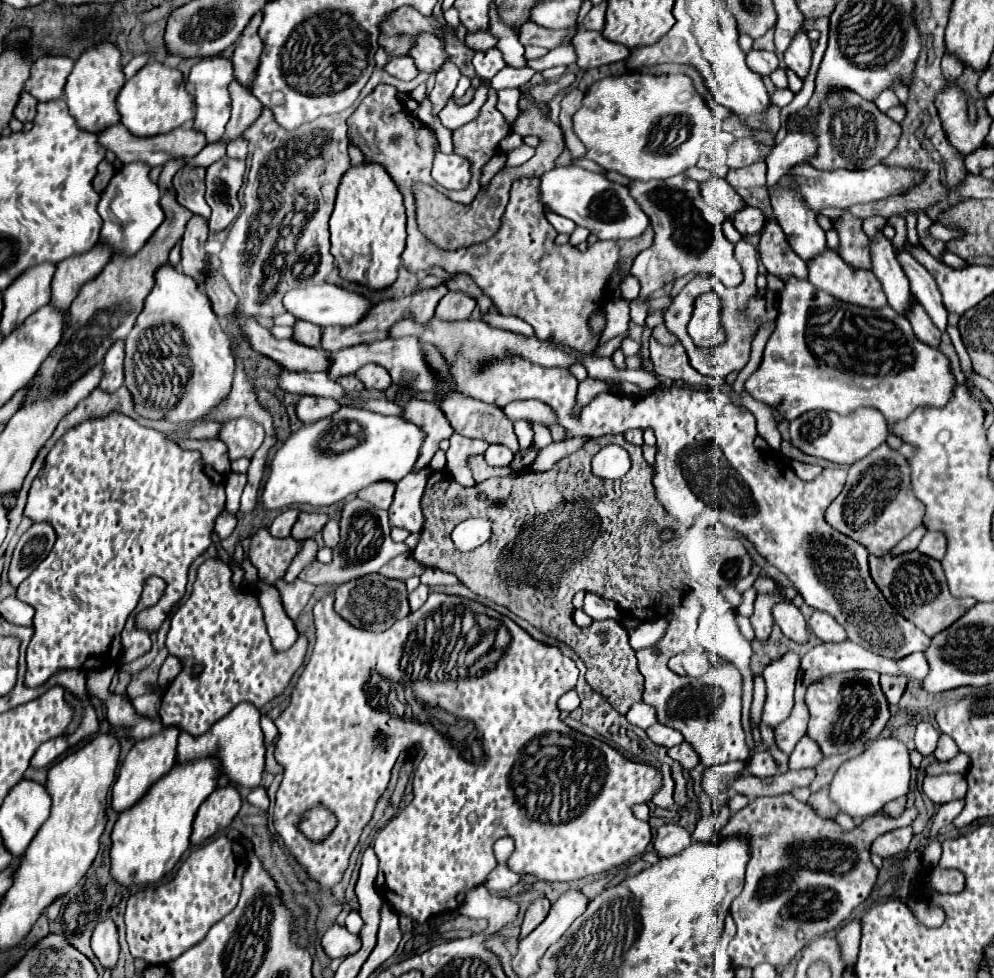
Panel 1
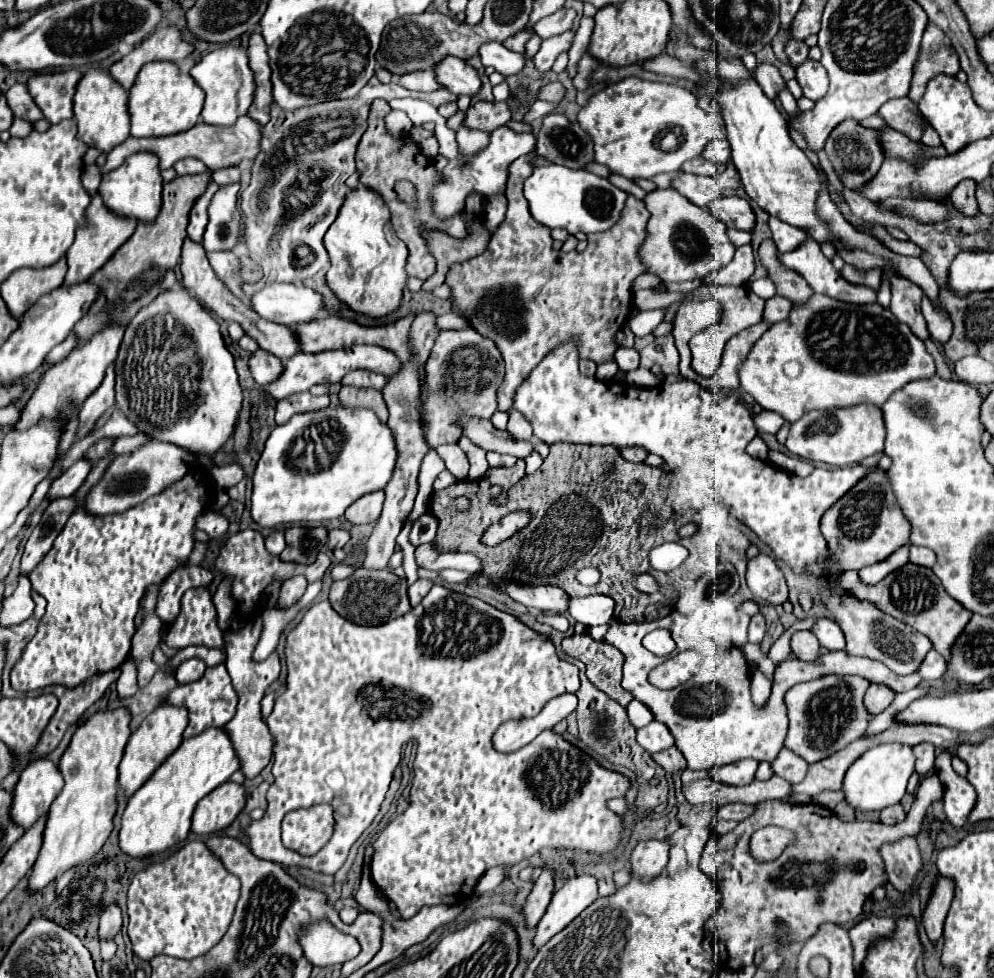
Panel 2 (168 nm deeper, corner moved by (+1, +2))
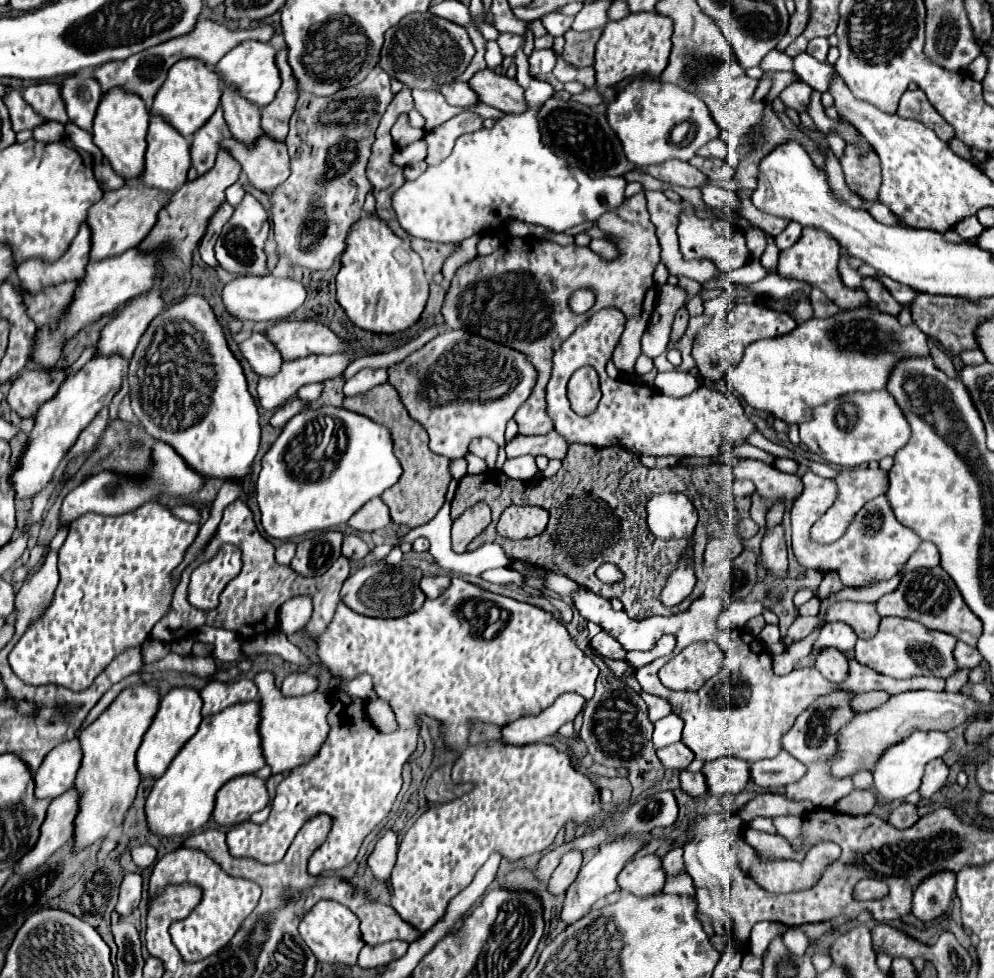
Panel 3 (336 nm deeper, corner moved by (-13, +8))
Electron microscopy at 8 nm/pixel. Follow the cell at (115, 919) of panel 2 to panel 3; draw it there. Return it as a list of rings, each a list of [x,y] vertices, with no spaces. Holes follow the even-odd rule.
[[[131,872],[123,878],[121,888],[119,888],[119,900],[117,900],[117,912],[121,916],[127,916],[129,912],[133,912],[139,902],[141,902],[141,874],[139,872]]]

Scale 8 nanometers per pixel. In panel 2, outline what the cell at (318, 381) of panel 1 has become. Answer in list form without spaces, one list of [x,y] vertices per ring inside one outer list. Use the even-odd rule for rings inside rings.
[[[257,350],[249,360],[253,378],[261,386],[269,386],[269,382],[275,382],[281,378],[283,364],[279,358],[273,358],[273,354],[265,354],[265,350]]]

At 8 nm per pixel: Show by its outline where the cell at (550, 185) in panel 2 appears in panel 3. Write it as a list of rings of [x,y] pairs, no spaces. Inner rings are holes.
[[[521,48],[519,52],[515,52],[515,64],[517,64],[517,82],[525,88],[529,110],[519,116],[503,116],[501,120],[495,122],[491,130],[477,130],[471,134],[463,134],[457,140],[449,158],[445,158],[437,166],[427,166],[427,170],[417,180],[405,182],[393,194],[393,210],[397,214],[401,228],[407,234],[429,242],[461,244],[465,238],[473,234],[493,232],[493,216],[497,216],[501,222],[519,220],[519,222],[539,224],[553,232],[563,232],[581,222],[597,222],[601,214],[605,214],[607,210],[615,210],[625,200],[623,196],[627,186],[625,178],[609,178],[609,176],[591,178],[581,168],[571,168],[565,160],[555,156],[553,150],[541,142],[537,110],[549,96],[553,96],[553,88],[551,84],[531,78],[527,74],[529,64]]]

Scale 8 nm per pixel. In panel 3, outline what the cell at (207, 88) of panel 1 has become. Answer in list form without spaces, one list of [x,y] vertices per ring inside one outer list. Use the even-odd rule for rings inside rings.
[[[245,40],[245,42],[237,44],[233,50],[229,50],[229,52],[219,60],[217,72],[219,72],[219,76],[221,76],[223,80],[237,84],[239,90],[241,90],[241,94],[243,94],[247,100],[251,100],[251,102],[255,102],[259,108],[263,108],[263,106],[267,106],[267,104],[275,98],[275,94],[277,94],[277,90],[279,90],[279,86],[281,86],[279,70],[277,70],[277,66],[275,66],[275,54],[277,54],[277,52],[275,52],[275,48],[273,48],[271,44],[257,42],[257,40]]]

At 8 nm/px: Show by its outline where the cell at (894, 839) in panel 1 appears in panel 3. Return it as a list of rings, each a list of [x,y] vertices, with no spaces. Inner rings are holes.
[[[939,872],[919,884],[913,896],[913,914],[921,922],[931,922],[943,916],[953,898],[955,890],[955,874],[953,872]]]

